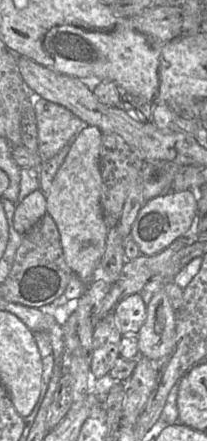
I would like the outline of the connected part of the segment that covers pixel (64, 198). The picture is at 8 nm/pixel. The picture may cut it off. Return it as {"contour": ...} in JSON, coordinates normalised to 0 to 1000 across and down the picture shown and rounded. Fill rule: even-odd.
{"contour":[[[420,286],[367,306],[338,340],[280,383],[222,447],[227,483],[275,508],[309,585],[396,639],[430,646],[469,633],[464,610],[507,574],[522,512],[488,469],[493,401],[483,388],[483,333],[493,299],[459,286]]]}

